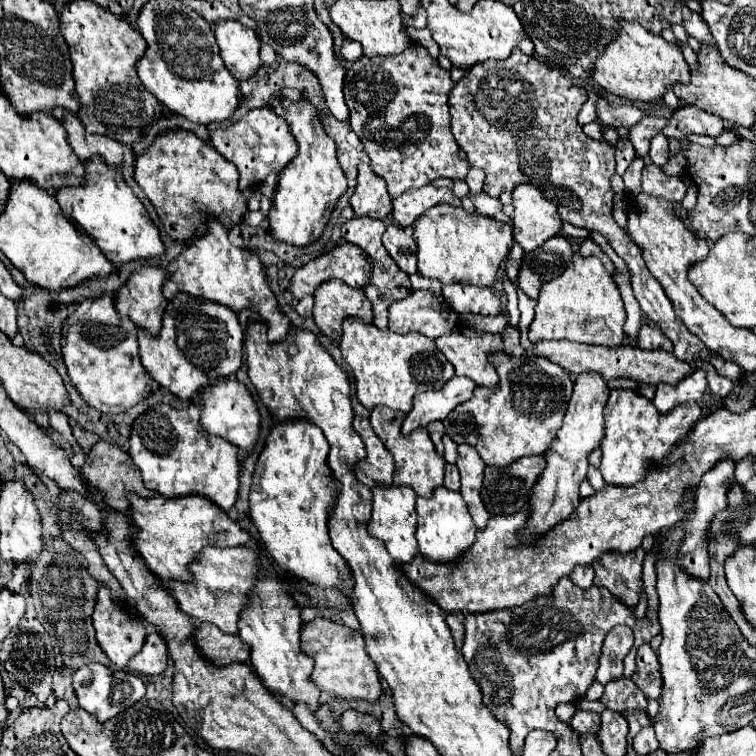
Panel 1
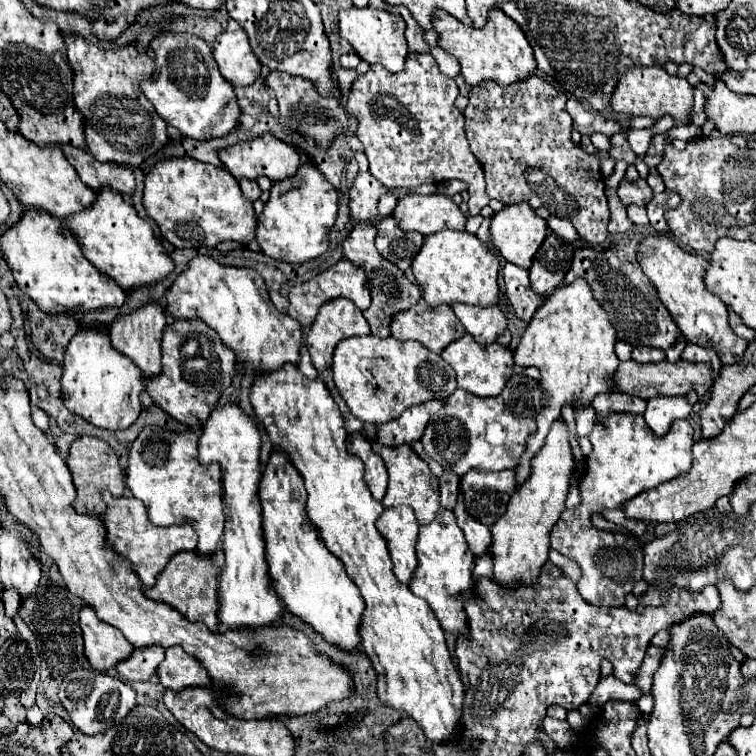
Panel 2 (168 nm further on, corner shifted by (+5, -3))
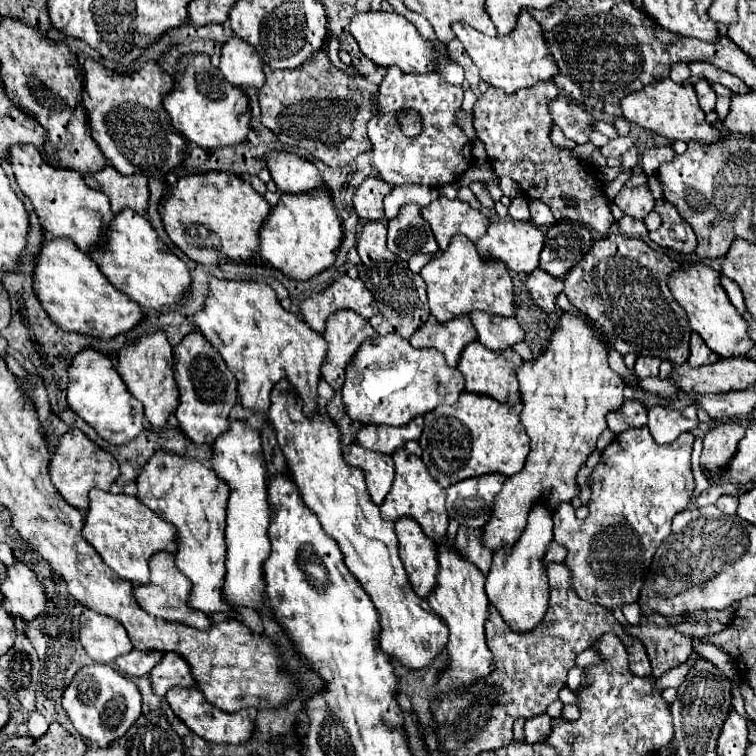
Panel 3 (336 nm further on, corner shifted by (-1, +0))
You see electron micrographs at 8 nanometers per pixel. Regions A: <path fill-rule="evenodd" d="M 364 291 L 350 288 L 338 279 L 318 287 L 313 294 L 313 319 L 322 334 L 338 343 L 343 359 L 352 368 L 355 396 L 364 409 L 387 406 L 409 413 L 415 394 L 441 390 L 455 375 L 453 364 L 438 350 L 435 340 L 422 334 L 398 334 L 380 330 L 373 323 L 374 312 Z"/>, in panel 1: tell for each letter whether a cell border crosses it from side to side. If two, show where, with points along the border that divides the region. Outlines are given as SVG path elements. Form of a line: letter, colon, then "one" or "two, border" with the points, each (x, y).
A: two, border (372, 323), (365, 323), (357, 317), (347, 317), (340, 324), (341, 334), (338, 343)

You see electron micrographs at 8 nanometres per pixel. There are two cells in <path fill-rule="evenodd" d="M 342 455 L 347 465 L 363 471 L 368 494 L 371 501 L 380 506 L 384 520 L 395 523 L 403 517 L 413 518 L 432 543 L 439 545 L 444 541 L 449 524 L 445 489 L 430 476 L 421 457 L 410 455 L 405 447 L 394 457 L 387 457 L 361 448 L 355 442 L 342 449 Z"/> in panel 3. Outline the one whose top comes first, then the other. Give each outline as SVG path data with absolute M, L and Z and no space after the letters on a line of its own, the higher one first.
M355 442L342 449L347 465L363 471L371 501L380 506L393 484L395 467L392 457L361 448Z
M405 447L398 450L392 460L395 475L391 490L384 498L383 503L380 504L382 518L394 523L403 517L413 518L425 536L428 536L432 543L439 545L446 538L447 525L449 524L445 489L430 476L421 457L410 455Z

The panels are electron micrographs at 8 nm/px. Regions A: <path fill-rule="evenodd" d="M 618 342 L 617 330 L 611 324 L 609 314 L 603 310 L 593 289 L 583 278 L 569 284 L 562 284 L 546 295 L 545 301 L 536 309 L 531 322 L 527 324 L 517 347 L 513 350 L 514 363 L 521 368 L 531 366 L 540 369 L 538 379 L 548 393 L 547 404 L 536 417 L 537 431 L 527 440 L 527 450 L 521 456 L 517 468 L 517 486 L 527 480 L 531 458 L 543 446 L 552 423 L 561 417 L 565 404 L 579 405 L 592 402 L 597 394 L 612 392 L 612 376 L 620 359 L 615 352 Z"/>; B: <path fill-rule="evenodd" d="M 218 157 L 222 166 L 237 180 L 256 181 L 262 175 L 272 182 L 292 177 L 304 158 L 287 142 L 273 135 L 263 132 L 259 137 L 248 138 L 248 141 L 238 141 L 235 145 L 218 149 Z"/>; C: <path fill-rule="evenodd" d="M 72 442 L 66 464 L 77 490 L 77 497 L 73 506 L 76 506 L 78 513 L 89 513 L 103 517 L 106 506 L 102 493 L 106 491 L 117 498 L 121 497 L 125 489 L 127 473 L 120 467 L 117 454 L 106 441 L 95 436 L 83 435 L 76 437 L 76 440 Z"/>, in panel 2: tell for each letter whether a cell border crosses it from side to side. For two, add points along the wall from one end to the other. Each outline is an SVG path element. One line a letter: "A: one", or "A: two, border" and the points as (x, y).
A: one
B: one
C: one

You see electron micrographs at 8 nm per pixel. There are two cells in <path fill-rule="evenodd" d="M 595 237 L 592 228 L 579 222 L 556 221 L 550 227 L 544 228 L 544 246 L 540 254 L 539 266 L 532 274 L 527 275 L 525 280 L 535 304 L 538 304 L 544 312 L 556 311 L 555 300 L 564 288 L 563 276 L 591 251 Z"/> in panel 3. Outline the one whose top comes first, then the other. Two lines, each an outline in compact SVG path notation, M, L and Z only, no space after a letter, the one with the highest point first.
M556 221L544 228L544 246L539 266L555 278L563 278L591 251L596 235L583 223Z
M537 267L532 274L527 275L525 282L535 304L546 313L556 311L555 300L564 288L563 279L555 278Z

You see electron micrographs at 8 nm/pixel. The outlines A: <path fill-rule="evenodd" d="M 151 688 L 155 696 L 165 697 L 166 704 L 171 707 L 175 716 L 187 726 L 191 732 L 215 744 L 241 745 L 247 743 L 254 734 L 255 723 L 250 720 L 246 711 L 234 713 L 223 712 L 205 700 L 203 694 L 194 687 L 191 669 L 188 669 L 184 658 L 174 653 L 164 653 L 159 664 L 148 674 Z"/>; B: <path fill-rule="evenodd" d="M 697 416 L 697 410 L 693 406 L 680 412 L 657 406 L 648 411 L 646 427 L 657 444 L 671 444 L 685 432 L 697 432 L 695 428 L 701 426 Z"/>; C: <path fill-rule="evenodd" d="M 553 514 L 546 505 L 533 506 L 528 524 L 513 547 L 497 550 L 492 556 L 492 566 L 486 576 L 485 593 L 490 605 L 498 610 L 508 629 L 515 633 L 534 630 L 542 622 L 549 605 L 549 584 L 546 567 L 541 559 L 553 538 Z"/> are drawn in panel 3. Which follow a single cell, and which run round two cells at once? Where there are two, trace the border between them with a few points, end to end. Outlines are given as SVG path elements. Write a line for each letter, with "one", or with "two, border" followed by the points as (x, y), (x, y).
A: two, border (193, 687), (173, 685), (164, 695)
B: one
C: one

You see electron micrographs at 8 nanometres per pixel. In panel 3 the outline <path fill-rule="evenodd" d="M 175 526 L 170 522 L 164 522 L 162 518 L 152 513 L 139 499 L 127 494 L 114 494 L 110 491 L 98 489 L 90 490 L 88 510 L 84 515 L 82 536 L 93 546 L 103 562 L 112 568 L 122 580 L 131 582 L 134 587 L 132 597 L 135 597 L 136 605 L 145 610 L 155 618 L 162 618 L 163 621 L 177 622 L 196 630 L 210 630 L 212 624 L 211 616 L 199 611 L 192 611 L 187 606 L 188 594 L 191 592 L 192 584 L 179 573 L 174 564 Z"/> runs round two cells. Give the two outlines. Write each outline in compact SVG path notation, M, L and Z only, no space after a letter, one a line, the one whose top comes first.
M98 489L90 490L82 536L93 546L103 562L122 580L131 582L133 587L148 583L148 558L151 558L152 554L161 551L174 553L175 534L175 526L164 522L136 497Z
M157 552L148 558L148 569L150 570L150 579L148 583L133 588L132 597L135 597L136 605L140 609L145 610L155 618L162 618L163 621L177 622L184 624L196 630L210 630L212 624L211 616L199 611L192 611L187 606L188 594L191 592L192 584L184 577L183 573L179 573L174 564L174 553Z

